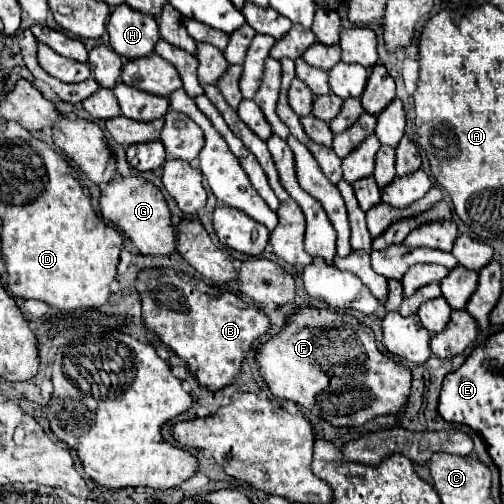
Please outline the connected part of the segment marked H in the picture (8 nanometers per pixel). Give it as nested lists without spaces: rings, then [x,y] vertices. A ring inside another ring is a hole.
[[[126,3],[110,13],[108,35],[112,49],[126,59],[150,55],[160,39],[156,19],[152,19],[152,15],[140,15],[140,11],[132,11]]]

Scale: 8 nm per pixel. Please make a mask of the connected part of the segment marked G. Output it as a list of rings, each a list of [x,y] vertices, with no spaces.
[[[114,177],[102,191],[100,211],[104,219],[112,221],[126,237],[130,237],[142,255],[170,255],[176,251],[176,227],[172,225],[168,203],[156,185],[144,179],[140,181],[138,177]]]

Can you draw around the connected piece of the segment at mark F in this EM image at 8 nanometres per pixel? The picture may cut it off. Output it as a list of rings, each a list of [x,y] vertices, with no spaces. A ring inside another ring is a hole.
[[[298,309],[294,313],[294,321],[290,321],[280,335],[258,349],[256,361],[270,391],[278,399],[294,401],[324,421],[328,419],[334,427],[358,427],[378,415],[396,415],[406,407],[410,397],[410,369],[380,353],[374,343],[374,331],[360,325],[356,317],[332,313],[328,309]]]

